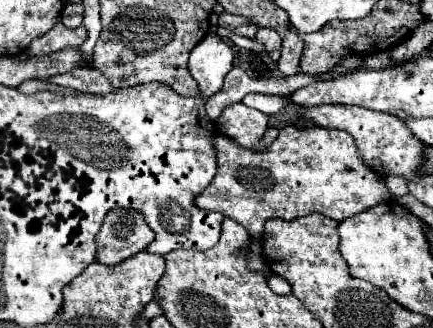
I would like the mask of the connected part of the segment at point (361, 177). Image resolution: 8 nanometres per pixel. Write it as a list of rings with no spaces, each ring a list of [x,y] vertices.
[[[289,125],[279,131],[279,137],[267,151],[251,151],[227,135],[215,133],[217,173],[195,199],[195,205],[223,213],[241,223],[253,239],[261,239],[265,221],[273,217],[291,221],[309,213],[321,213],[329,219],[343,221],[379,203],[387,203],[391,193],[383,177],[363,163],[353,141],[355,139],[341,129]]]

